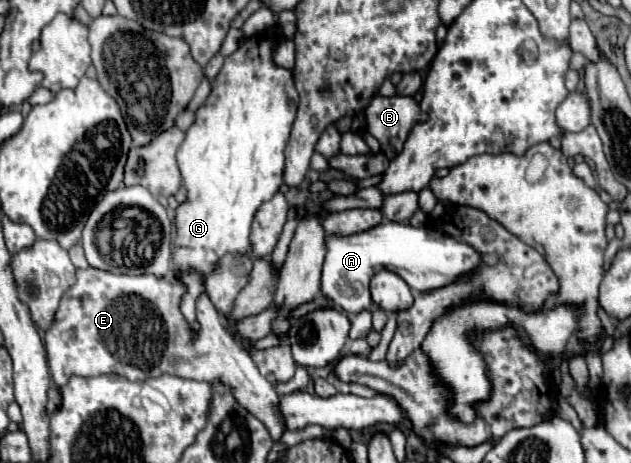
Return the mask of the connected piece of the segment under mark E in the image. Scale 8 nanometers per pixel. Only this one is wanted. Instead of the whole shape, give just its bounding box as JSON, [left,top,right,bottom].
[45,267,287,441]

